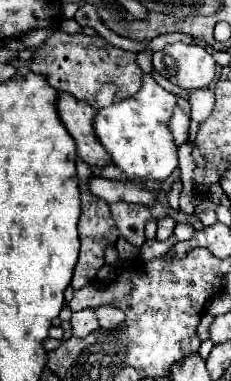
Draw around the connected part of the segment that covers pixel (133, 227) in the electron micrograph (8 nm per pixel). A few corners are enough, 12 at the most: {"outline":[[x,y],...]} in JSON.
{"outline":[[118,202],[110,206],[120,236],[140,248],[144,224],[164,218],[168,206]]}

